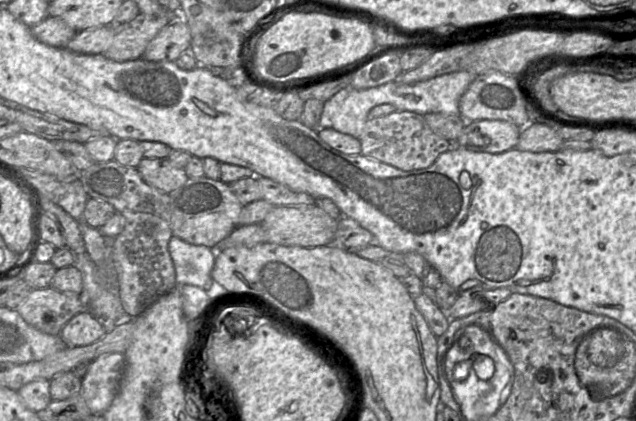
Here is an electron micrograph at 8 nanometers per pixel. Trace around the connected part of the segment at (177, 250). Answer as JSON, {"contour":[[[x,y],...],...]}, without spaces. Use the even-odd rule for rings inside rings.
{"contour":[[[172,236],[168,250],[175,268],[177,286],[193,285],[205,291],[210,289],[213,284],[211,272],[215,264],[215,249],[210,249],[204,245],[189,244],[178,237]]]}

